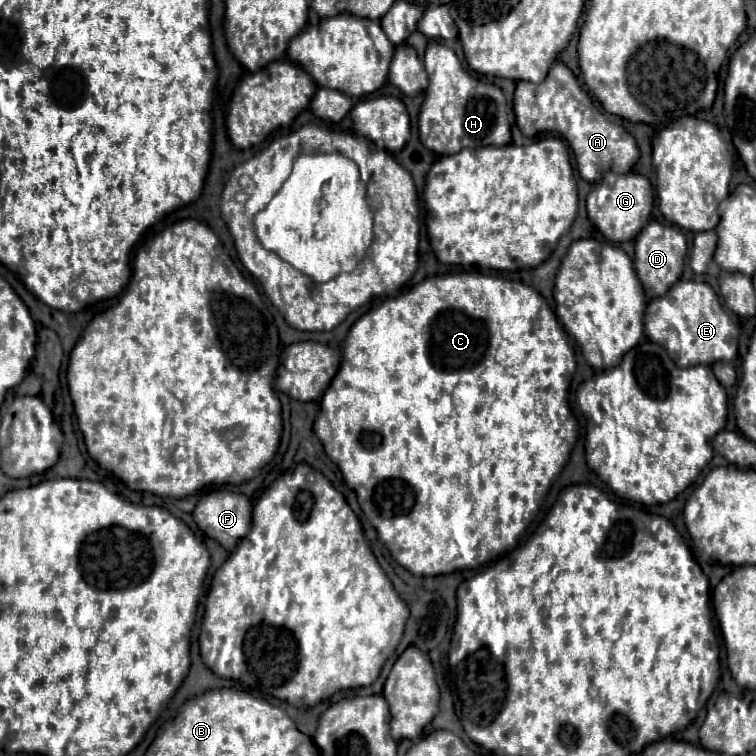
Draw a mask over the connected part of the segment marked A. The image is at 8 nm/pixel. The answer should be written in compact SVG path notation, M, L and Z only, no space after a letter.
M553 63L543 83L518 81L513 98L516 123L525 137L537 138L541 132L559 133L567 139L575 153L579 175L585 181L597 183L601 175L611 169L615 173L629 173L639 159L637 143L621 125L611 123L595 105L587 91L581 89L577 77L563 63Z

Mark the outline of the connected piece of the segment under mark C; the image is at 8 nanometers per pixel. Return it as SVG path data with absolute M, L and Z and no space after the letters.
M481 273L435 275L425 279L421 285L417 283L404 290L397 297L381 300L369 313L365 313L347 333L340 366L339 373L320 400L313 431L321 439L327 457L339 465L345 483L357 493L359 507L375 527L379 539L391 551L391 557L413 575L433 577L455 573L459 569L477 569L489 565L497 555L511 551L537 515L543 495L567 463L577 439L577 421L567 403L569 381L575 373L575 355L569 347L567 334L545 299L522 282L499 276Z

